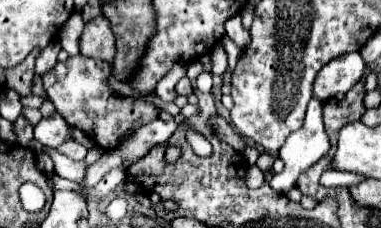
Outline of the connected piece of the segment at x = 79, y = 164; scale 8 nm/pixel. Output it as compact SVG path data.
M46 147L44 152L55 161L55 173L59 177L75 181L75 183L79 183L83 179L83 175L85 175L85 169L103 155L97 147L91 147L89 153L87 153L87 157L83 161L73 161L73 159L69 159L65 155L59 155L59 152L55 148Z

